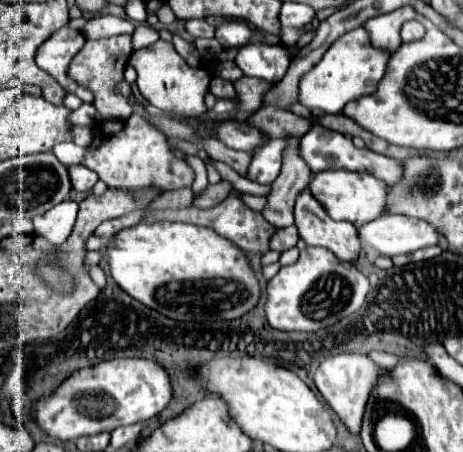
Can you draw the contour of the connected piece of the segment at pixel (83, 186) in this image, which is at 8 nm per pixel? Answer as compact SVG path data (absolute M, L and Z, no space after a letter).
M71 165L69 175L71 175L71 185L75 191L89 193L93 189L93 185L99 181L97 173L93 173L91 169L87 169L83 165Z

